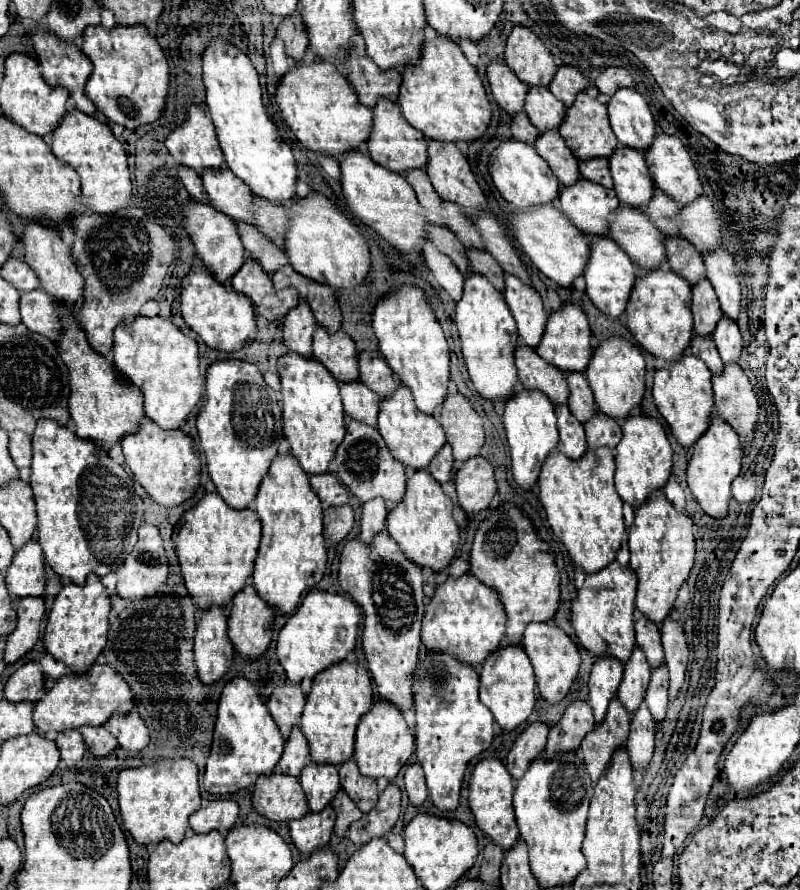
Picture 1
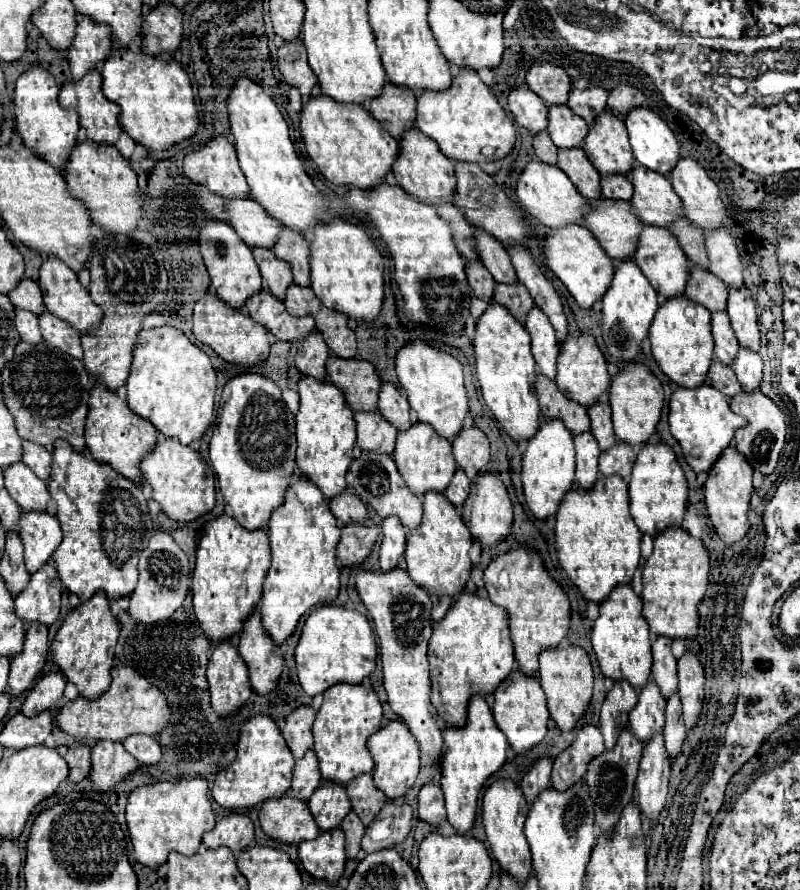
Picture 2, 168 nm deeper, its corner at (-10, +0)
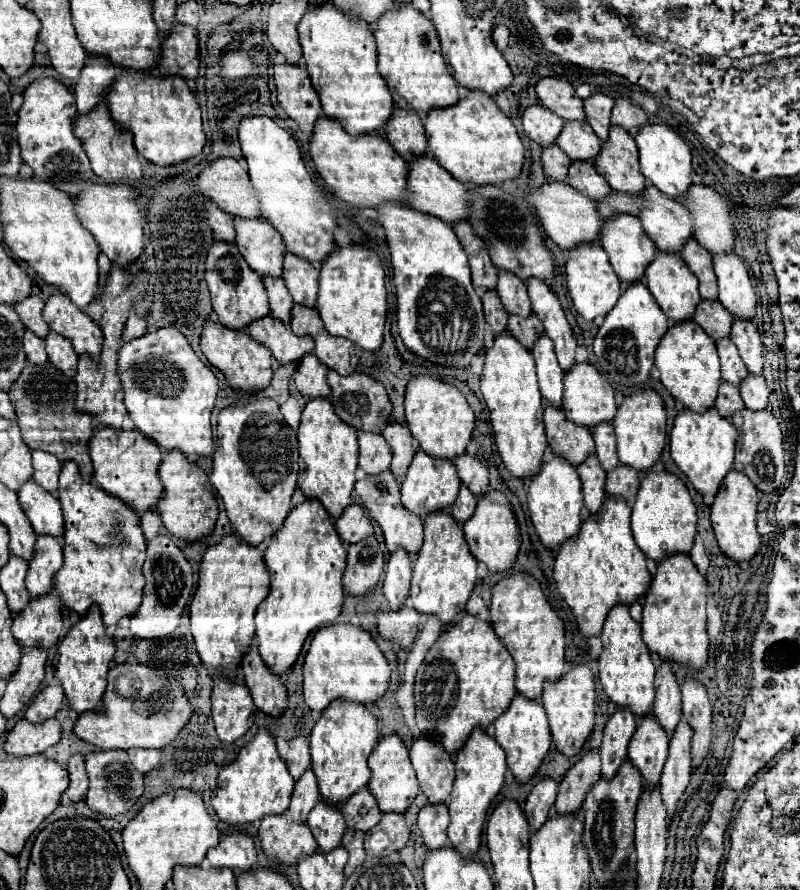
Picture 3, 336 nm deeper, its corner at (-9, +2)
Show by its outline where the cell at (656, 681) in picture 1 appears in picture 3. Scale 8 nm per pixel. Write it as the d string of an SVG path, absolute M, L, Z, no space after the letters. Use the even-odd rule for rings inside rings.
M681 718L669 738L669 754L667 754L667 762L663 766L663 774L661 774L661 794L663 794L663 802L669 810L669 820L677 808L677 802L679 802L683 790L689 784L691 736L693 736L693 728L687 724L685 718Z

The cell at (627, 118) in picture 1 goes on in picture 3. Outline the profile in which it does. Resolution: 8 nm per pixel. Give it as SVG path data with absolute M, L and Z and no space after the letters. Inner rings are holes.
M645 124L637 130L635 136L637 148L639 148L639 164L641 172L647 180L651 180L663 194L671 198L685 196L687 188L691 186L691 150L683 142L681 136L677 136L669 126L661 124Z

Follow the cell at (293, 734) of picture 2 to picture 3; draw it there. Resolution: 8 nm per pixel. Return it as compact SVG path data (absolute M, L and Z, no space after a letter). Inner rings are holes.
M297 736L289 742L289 752L287 752L287 768L291 776L297 780L307 766L311 766L311 754L309 754L309 740L303 736Z

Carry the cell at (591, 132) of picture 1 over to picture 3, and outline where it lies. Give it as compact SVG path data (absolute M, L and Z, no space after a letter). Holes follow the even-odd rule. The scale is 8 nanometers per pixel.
M611 124L609 138L603 142L601 152L595 158L597 172L617 192L641 194L647 186L645 176L639 172L639 152L633 136L617 124Z

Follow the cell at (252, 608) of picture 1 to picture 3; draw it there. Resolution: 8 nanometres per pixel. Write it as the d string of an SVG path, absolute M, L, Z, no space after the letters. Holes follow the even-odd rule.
M249 650L243 656L241 668L255 706L265 714L279 716L287 706L287 688L281 678L277 674L271 674L257 650Z

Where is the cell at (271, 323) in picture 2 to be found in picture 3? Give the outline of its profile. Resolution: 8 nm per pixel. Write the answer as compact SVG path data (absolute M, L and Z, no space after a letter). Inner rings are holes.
M271 314L253 320L247 332L255 340L263 342L271 350L271 354L277 358L277 362L281 364L297 362L301 360L301 356L305 356L307 352L315 348L311 336L295 336L289 324L283 324L279 318Z

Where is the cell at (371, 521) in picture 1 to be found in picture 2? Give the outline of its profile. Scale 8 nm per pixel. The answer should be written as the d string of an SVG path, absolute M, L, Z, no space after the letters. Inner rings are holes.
M384 518L382 530L384 530L384 540L380 546L380 570L388 572L394 570L396 566L402 566L408 530L396 518Z

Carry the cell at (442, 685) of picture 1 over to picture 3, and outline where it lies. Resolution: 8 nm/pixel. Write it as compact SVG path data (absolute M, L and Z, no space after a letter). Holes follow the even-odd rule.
M479 726L471 732L471 736L459 748L459 752L453 754L453 760L455 760L455 782L447 802L451 816L449 842L461 852L461 856L469 858L481 844L481 830L487 816L487 808L491 806L491 800L497 796L497 792L503 786L507 764L503 748L487 730Z

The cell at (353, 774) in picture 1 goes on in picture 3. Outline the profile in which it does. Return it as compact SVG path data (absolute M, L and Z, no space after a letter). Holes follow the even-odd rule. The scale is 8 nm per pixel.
M363 786L359 792L355 792L341 808L345 822L353 830L367 832L381 820L381 810L377 808L375 796L371 796L369 788ZM351 822L351 824L349 824Z

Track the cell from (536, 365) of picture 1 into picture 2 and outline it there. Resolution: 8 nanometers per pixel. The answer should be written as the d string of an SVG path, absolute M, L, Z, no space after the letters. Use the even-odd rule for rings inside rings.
M538 374L536 394L540 402L540 412L546 420L562 420L572 436L590 430L588 410L576 402L570 402L554 384L554 380Z

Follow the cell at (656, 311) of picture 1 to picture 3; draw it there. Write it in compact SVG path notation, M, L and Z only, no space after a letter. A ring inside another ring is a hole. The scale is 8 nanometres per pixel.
M689 318L669 326L669 330L663 334L663 340L655 350L655 366L659 370L659 378L665 384L665 388L683 406L695 412L705 412L707 408L713 406L721 382L719 356L715 340L707 336L707 332L699 324L695 324L695 320Z

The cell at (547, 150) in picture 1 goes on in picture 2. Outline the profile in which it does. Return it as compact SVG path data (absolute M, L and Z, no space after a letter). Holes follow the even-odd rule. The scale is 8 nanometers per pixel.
M582 148L572 150L560 150L558 152L558 168L566 172L566 176L572 180L572 184L578 188L578 192L588 200L596 202L602 196L600 186L600 172L590 164Z

